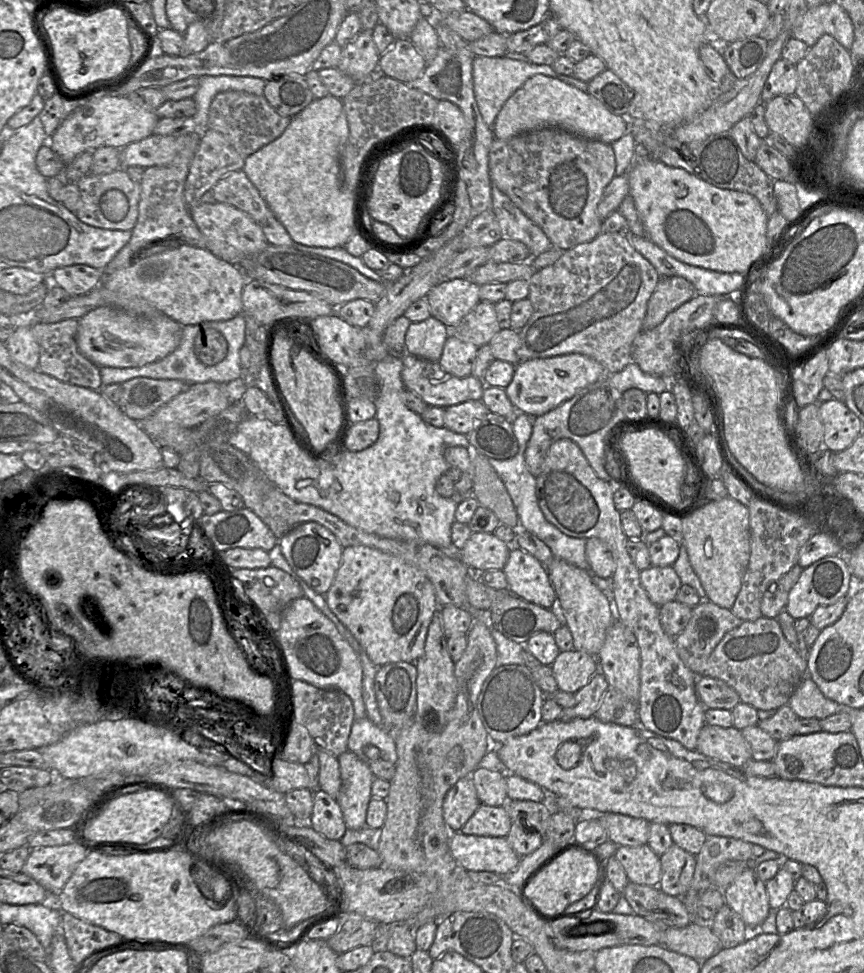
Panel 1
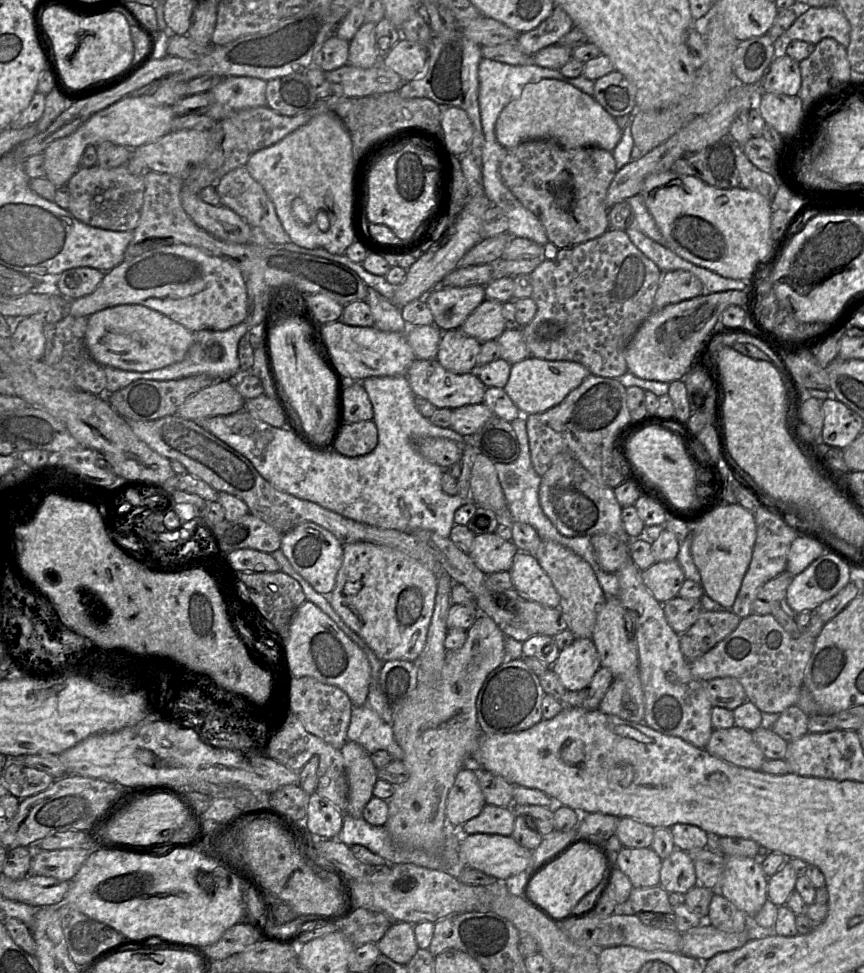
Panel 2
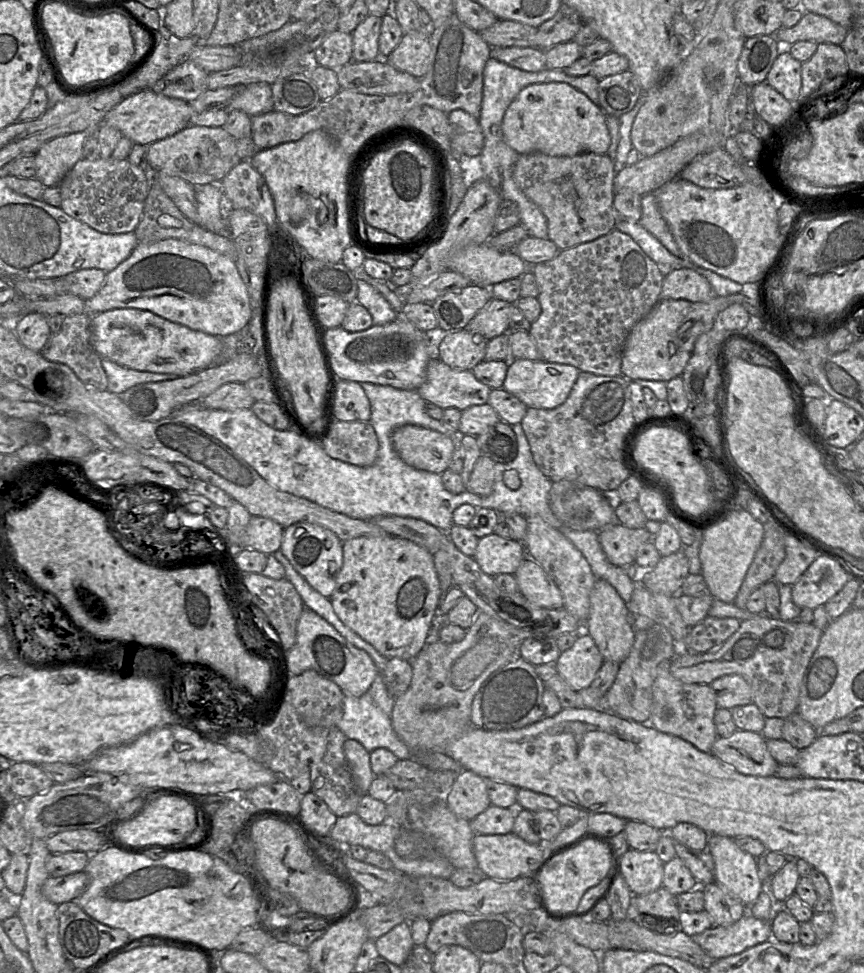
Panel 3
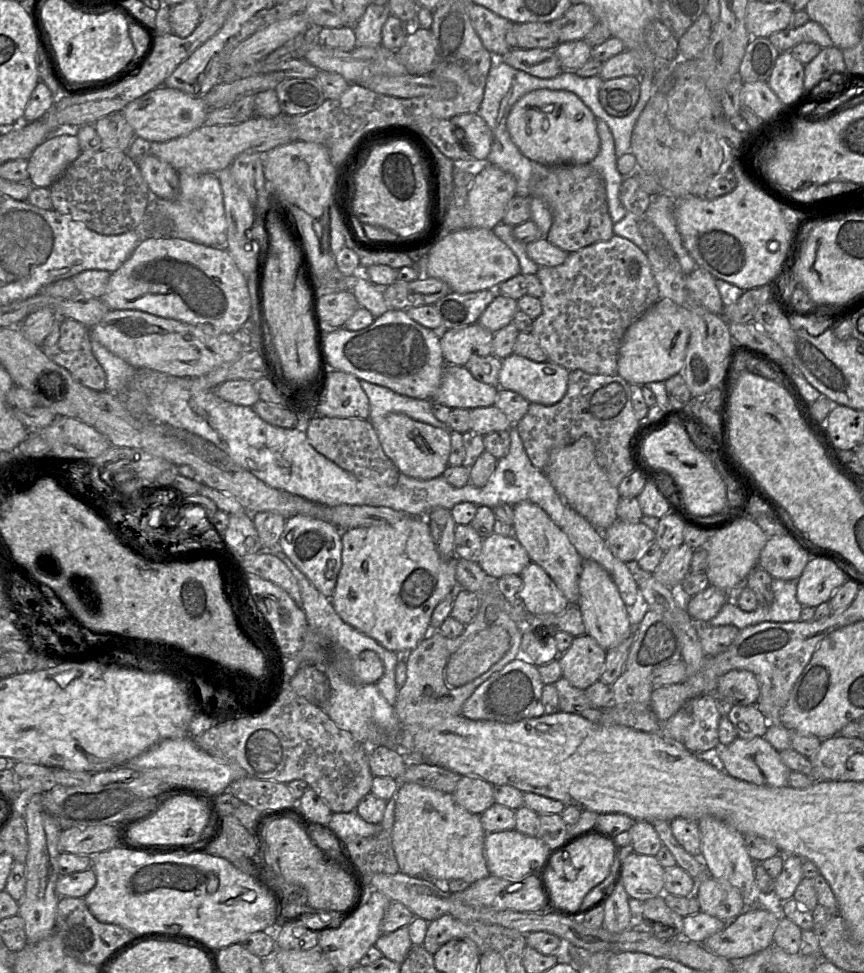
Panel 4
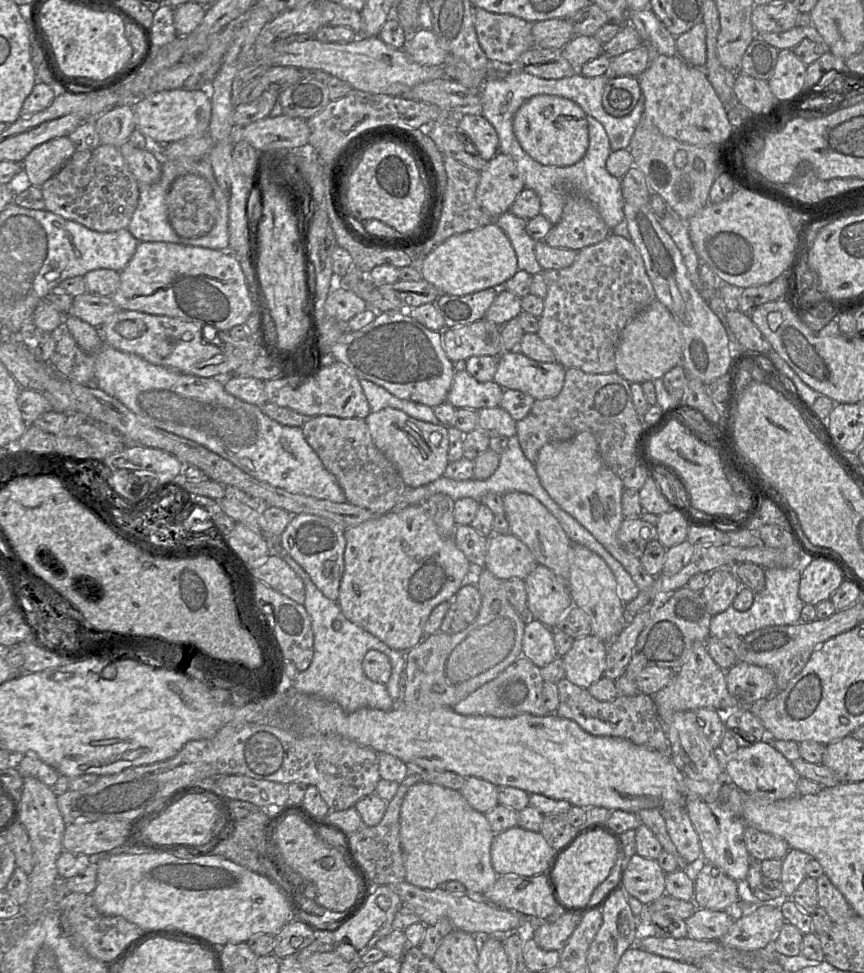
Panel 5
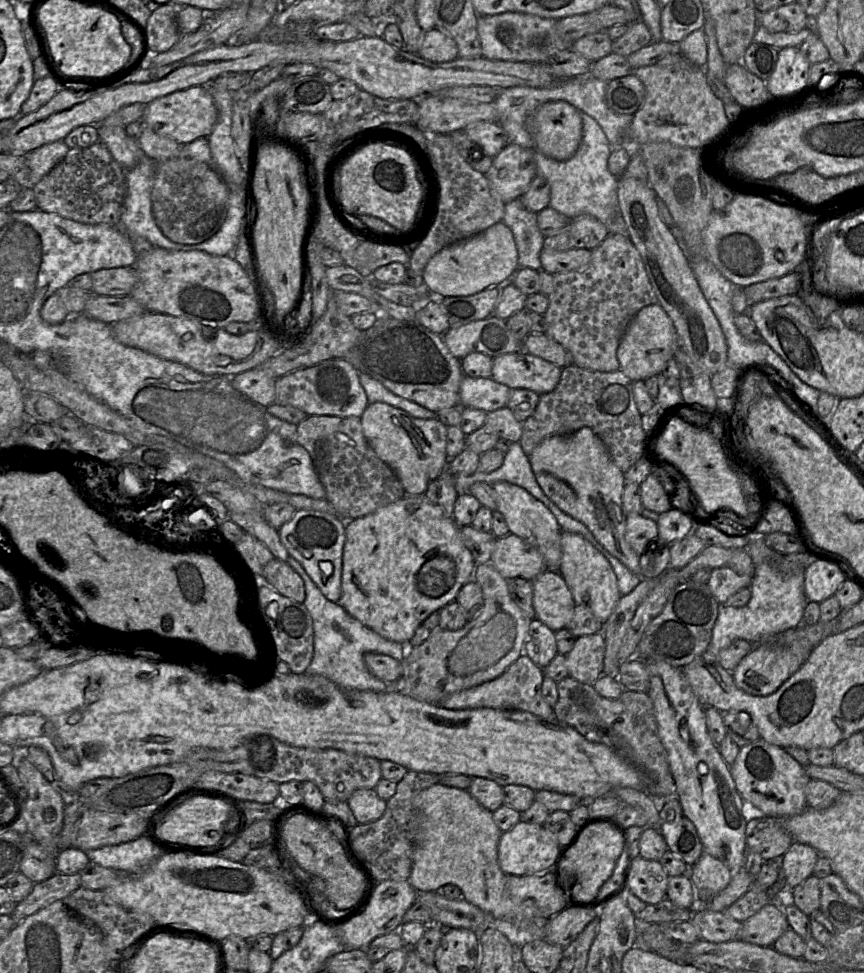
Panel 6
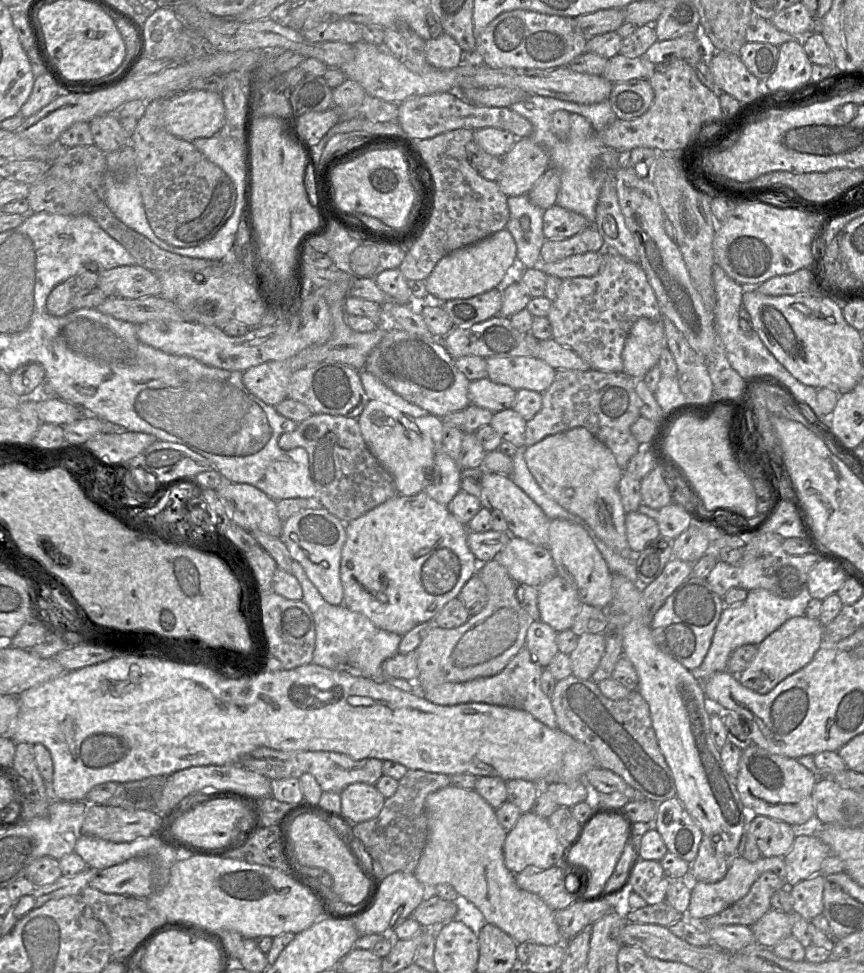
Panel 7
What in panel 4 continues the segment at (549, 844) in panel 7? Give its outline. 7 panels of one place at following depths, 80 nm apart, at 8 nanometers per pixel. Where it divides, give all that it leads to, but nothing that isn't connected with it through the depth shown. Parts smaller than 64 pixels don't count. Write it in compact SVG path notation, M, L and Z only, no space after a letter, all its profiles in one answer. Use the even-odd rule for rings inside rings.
M516 829L487 833L484 841L488 870L498 877L535 875L549 849L538 836L527 836Z

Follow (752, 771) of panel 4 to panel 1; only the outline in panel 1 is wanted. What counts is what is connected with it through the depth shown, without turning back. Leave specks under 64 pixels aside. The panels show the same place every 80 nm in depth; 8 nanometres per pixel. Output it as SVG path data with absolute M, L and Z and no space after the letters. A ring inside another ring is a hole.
M705 724L697 740L697 751L705 756L742 768L752 759L751 747L736 727Z

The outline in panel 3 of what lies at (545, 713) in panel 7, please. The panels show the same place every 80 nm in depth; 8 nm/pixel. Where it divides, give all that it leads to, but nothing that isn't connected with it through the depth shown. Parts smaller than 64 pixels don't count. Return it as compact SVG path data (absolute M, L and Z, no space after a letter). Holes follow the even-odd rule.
M518 655L483 682L472 702L471 725L486 730L509 730L535 723L545 717L542 702L545 689L535 666Z

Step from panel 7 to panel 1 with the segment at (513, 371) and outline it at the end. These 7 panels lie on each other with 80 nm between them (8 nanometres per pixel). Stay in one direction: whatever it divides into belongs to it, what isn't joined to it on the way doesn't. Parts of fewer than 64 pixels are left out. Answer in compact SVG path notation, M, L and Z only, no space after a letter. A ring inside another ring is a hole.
M572 353L529 359L516 364L513 379L505 392L516 412L529 416L541 416L569 400L583 388L605 377L604 366L597 360L582 354Z

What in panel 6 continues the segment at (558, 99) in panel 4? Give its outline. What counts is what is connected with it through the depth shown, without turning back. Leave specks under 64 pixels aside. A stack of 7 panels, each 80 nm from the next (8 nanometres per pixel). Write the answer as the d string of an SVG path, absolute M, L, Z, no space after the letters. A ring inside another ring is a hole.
M565 101L541 104L533 113L534 150L557 161L570 159L582 140L580 112Z

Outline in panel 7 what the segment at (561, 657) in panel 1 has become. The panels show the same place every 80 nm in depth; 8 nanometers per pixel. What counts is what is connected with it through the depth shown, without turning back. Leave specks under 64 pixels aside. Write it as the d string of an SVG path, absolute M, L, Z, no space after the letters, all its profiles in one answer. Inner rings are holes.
M585 633L578 636L576 648L569 654L572 675L585 680L591 679L605 648L603 633Z

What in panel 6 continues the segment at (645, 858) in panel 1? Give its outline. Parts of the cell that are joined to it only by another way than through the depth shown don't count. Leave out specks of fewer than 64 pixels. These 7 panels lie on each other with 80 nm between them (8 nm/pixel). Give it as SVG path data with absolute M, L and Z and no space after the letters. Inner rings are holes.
M641 856L629 858L625 893L632 893L646 904L658 904L666 898L668 874L659 861Z

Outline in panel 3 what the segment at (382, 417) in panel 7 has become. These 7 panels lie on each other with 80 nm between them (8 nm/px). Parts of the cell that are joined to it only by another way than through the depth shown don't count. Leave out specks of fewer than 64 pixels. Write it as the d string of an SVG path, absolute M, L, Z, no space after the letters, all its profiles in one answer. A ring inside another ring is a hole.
M411 424L397 427L391 434L391 443L407 465L435 474L448 469L454 450L450 437Z

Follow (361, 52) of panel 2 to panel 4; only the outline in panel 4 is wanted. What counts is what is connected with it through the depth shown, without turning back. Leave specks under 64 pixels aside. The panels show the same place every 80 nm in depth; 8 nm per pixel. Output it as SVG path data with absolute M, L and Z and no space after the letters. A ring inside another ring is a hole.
M371 2L363 16L353 26L357 46L375 47L380 45L382 27L390 14L388 5Z

